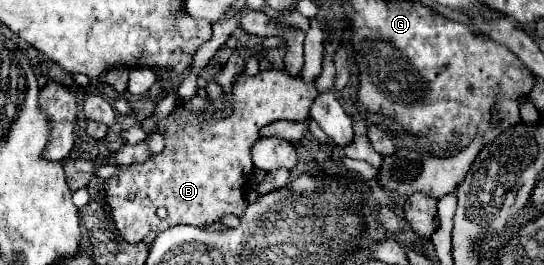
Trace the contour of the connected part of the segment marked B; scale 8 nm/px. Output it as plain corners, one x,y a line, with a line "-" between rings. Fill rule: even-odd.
270,69
270,71
260,71
254,77
238,75
234,79
232,87
232,101
226,101
224,97
216,101
200,99
198,95
186,103
180,103
170,117
162,119
158,125
158,131
166,131
166,147
162,153
152,155
144,165
130,165
122,167
118,177
112,177
106,181
106,201
112,209
112,219
120,235
128,243
138,243
142,241
150,231
156,229
168,229
168,225
178,225
178,223
198,223
198,221
216,221
224,215
242,215
246,205
242,201
242,193
246,189
246,183
250,181
250,175
254,171
252,163
252,145
260,139
260,129
268,123
288,119
288,121
304,121
308,117
308,111
312,107
312,101
316,99
318,91
314,83
306,83
300,77
290,77
284,71
-
232,107
230,117
216,117
218,109
-
158,207
168,209
166,219
158,219
156,211

